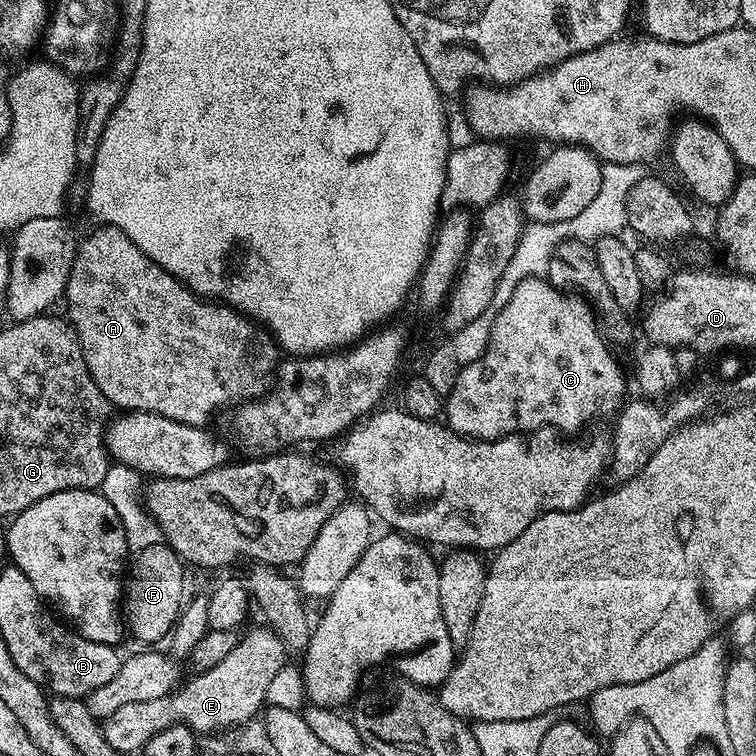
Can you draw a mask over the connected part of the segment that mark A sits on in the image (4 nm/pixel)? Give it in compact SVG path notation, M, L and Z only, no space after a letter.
M96 226L96 229L85 240L81 239L77 243L76 256L72 260L72 269L68 275L68 285L64 291L63 299L68 300L66 319L73 330L76 331L76 337L82 350L82 358L86 362L98 390L102 390L102 394L113 409L127 410L129 412L153 412L162 418L170 418L174 422L182 422L199 428L207 425L207 420L223 404L229 403L228 405L231 405L242 397L259 399L267 393L268 385L266 386L265 377L278 364L279 347L270 344L270 347L262 354L255 354L257 325L249 317L237 312L235 308L228 307L223 302L216 303L205 300L204 297L191 292L184 283L174 279L166 270L162 270L162 266L158 266L153 260L146 258L146 254L142 254L142 250L138 250L138 246L134 246L134 242L130 242L130 238L126 238L126 234L122 234L122 230L107 226Z

